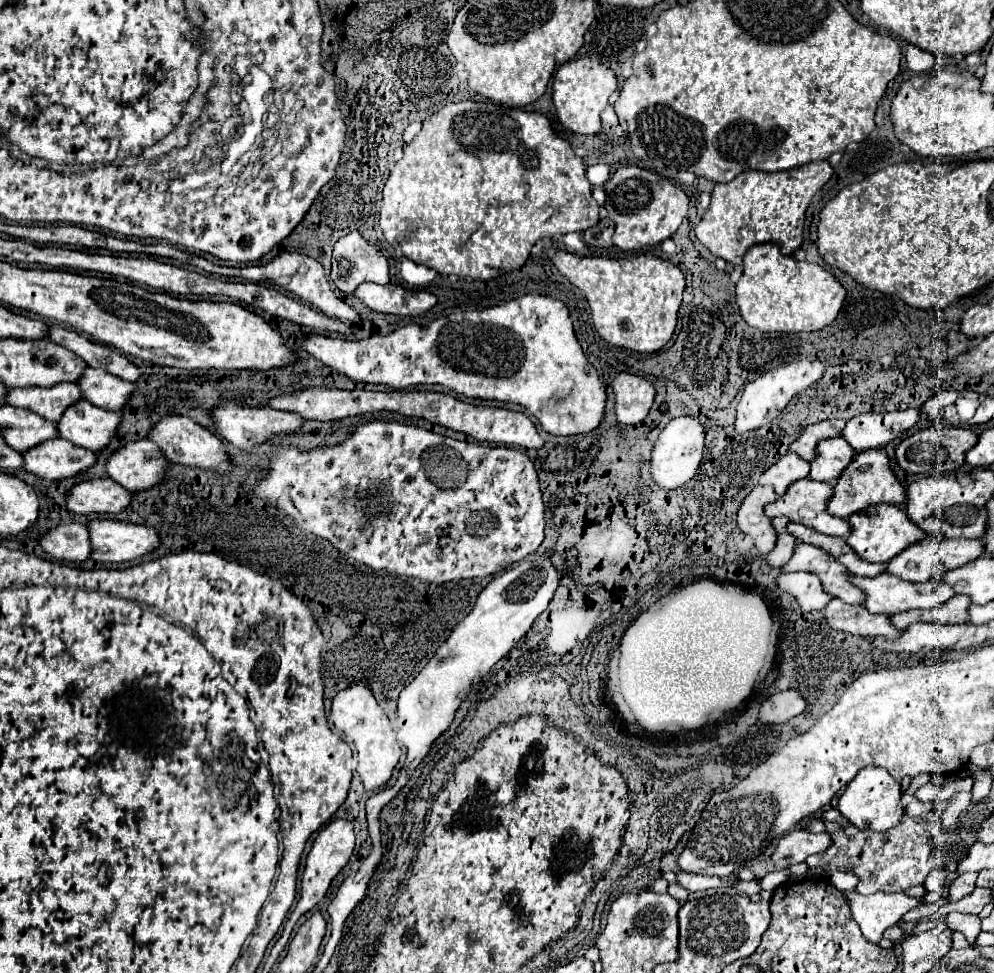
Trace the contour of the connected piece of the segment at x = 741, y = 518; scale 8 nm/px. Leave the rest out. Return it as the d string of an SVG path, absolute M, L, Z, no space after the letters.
M756 486L742 502L738 510L738 528L754 540L758 554L768 554L774 548L776 532L770 524L770 518L764 516L764 504L774 502L776 494L772 486Z

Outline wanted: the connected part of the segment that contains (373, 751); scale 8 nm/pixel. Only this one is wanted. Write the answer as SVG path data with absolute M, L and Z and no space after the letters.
M352 686L338 692L332 700L330 720L338 730L342 730L354 742L358 750L358 774L362 776L364 788L374 790L384 786L390 780L394 766L400 760L400 746L396 742L396 734L392 730L390 720L386 718L384 710L378 706L370 688Z

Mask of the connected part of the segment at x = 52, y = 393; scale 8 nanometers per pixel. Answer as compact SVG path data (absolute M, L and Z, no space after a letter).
M60 382L56 386L26 386L26 388L8 388L8 404L16 408L26 408L42 418L48 418L52 422L58 422L62 412L78 402L82 398L82 392L72 382Z

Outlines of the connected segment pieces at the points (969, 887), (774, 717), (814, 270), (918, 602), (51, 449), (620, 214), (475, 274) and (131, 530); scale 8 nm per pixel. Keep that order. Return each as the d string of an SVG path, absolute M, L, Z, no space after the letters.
M976 872L958 876L958 878L950 884L950 888L948 888L948 900L950 900L950 902L958 902L958 900L962 900L964 896L968 896L968 894L976 888L976 876L978 876Z
M786 690L780 694L770 696L760 708L760 722L762 724L782 724L790 718L798 716L806 708L804 698L796 690Z
M772 242L752 246L744 256L744 274L736 284L742 318L762 332L812 332L832 324L846 298L844 286L824 268L784 256Z
M888 572L878 574L876 578L860 578L860 576L850 574L848 580L864 592L864 596L866 596L864 608L870 612L876 612L876 614L896 614L896 612L914 610L914 608L934 608L934 606L942 606L944 602L948 602L948 598L954 596L954 590L940 580L938 582L930 580L924 584L922 582L906 582L906 580L900 580Z
M52 438L40 446L34 446L34 450L28 450L28 454L22 454L22 458L26 472L46 480L62 480L88 470L94 464L96 454L74 446L68 440Z
M620 166L606 184L608 218L614 220L614 246L622 252L640 252L648 246L658 246L670 238L688 214L688 196L668 178L638 166Z
M492 102L448 104L440 112L436 112L432 118L424 120L420 134L404 148L404 158L394 166L394 172L390 172L390 178L384 186L384 198L382 198L382 210L380 210L380 228L388 244L400 246L406 258L416 260L418 264L424 264L428 268L434 268L440 274L456 274L460 278L481 281L489 281L501 274L518 270L528 260L532 246L540 238L546 238L546 236L554 238L566 232L584 232L596 224L598 224L598 204L592 198L592 186L586 178L584 162L574 154L572 146L552 130L550 120L540 112L524 112L516 108L498 106Z
M90 520L86 526L96 562L128 562L158 548L158 534L148 526L120 520Z

